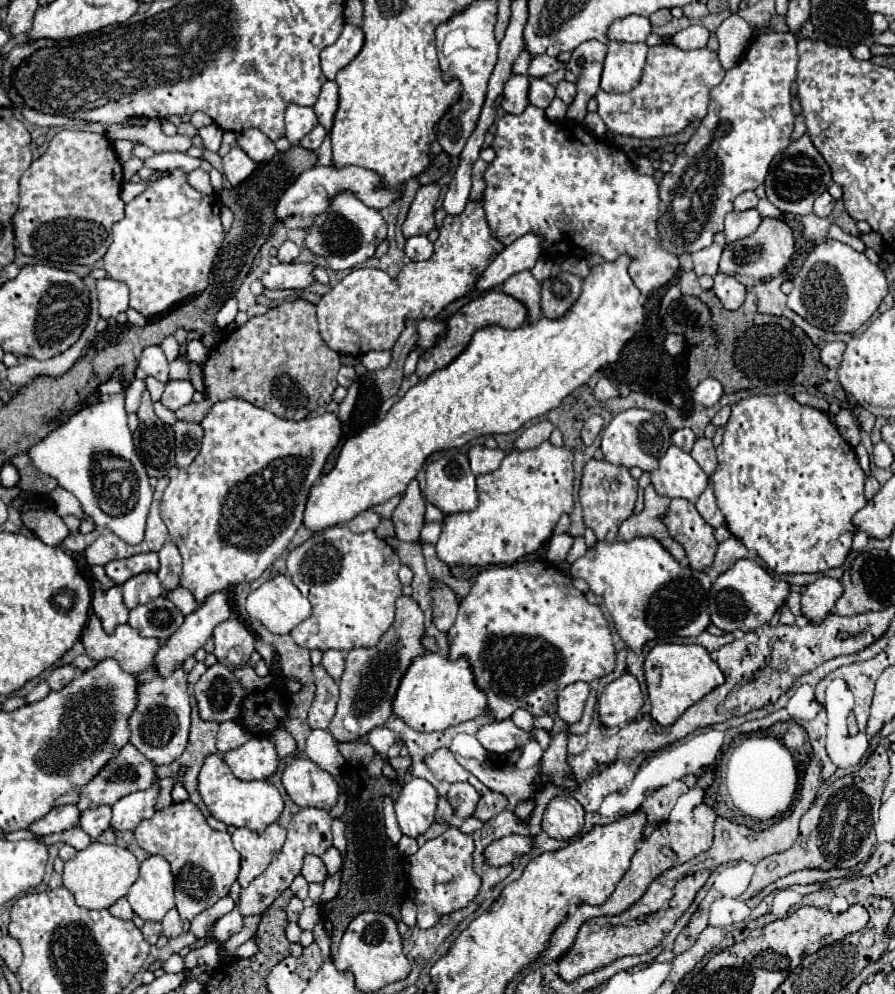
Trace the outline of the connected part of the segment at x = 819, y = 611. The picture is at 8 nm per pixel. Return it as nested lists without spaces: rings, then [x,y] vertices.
[[[820,577],[818,581],[802,587],[802,615],[812,623],[824,621],[832,613],[832,607],[842,593],[844,589],[838,579]]]

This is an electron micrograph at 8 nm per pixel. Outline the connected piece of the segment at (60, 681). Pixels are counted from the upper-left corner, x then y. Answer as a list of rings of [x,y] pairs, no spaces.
[[[72,665],[58,667],[58,669],[52,671],[52,675],[48,679],[48,685],[50,685],[52,691],[60,691],[60,689],[64,689],[74,679],[74,675],[76,675],[76,669]]]

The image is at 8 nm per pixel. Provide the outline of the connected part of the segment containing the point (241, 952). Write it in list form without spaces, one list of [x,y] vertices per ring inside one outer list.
[[[248,939],[244,945],[240,945],[240,947],[234,951],[234,957],[238,957],[238,959],[244,959],[244,957],[252,957],[256,951],[258,951],[258,947],[256,947],[254,939]]]

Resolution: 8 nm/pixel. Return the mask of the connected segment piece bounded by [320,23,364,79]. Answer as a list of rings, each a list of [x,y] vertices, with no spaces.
[[[346,23],[338,41],[320,53],[322,73],[326,79],[334,79],[340,69],[350,65],[364,45],[364,33],[360,27]]]

